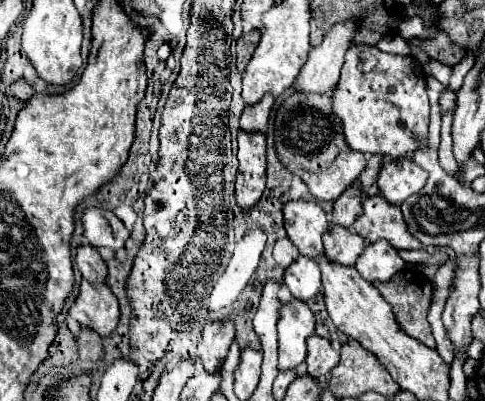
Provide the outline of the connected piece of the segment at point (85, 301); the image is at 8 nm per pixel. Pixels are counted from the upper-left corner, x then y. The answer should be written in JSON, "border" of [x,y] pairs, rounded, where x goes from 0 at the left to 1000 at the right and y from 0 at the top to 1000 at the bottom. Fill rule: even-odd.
{"border":[[[169,701],[165,736],[140,786],[169,815],[194,820],[206,840],[227,840],[247,800],[247,761],[223,711],[186,711]]]}

